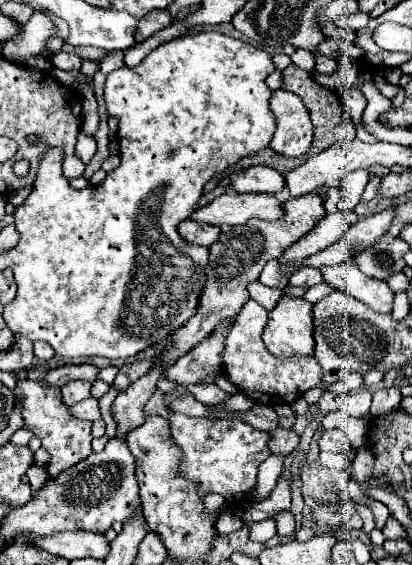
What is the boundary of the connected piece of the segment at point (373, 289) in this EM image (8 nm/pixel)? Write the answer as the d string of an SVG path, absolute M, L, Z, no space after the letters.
M346 260L346 262L334 264L334 266L320 266L318 270L322 272L324 282L330 284L332 288L340 288L340 290L352 294L354 298L368 304L372 310L376 310L380 314L392 312L394 294L388 288L388 284L360 272L356 268L354 260Z

